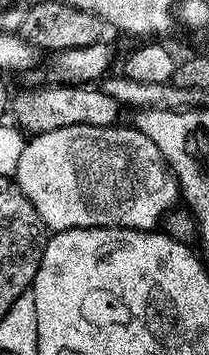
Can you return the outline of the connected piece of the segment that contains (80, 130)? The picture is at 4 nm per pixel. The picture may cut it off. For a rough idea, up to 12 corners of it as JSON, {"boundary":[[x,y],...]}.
{"boundary":[[141,127],[31,135],[16,185],[47,229],[150,230],[177,177]]}

